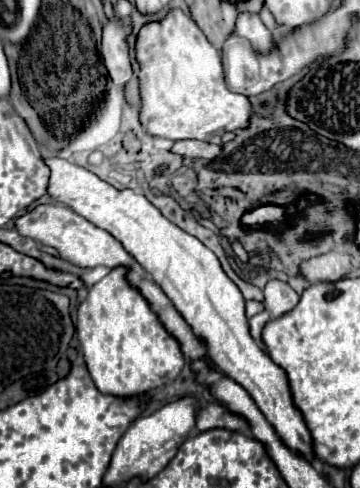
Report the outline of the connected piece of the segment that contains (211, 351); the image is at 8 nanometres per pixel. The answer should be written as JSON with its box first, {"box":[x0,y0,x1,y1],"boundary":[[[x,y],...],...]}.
{"box":[46,157,314,461],"boundary":[[[52,157],[46,159],[46,163],[52,171],[48,193],[54,199],[68,203],[78,215],[108,231],[124,245],[124,249],[170,297],[170,301],[188,321],[194,333],[206,341],[208,357],[212,359],[212,363],[252,395],[258,409],[290,449],[302,453],[308,461],[312,461],[314,453],[310,433],[300,411],[292,405],[286,373],[250,337],[242,293],[222,271],[218,257],[196,237],[170,223],[142,193],[132,189],[118,191],[110,183],[96,177],[92,171],[66,159]]]}

